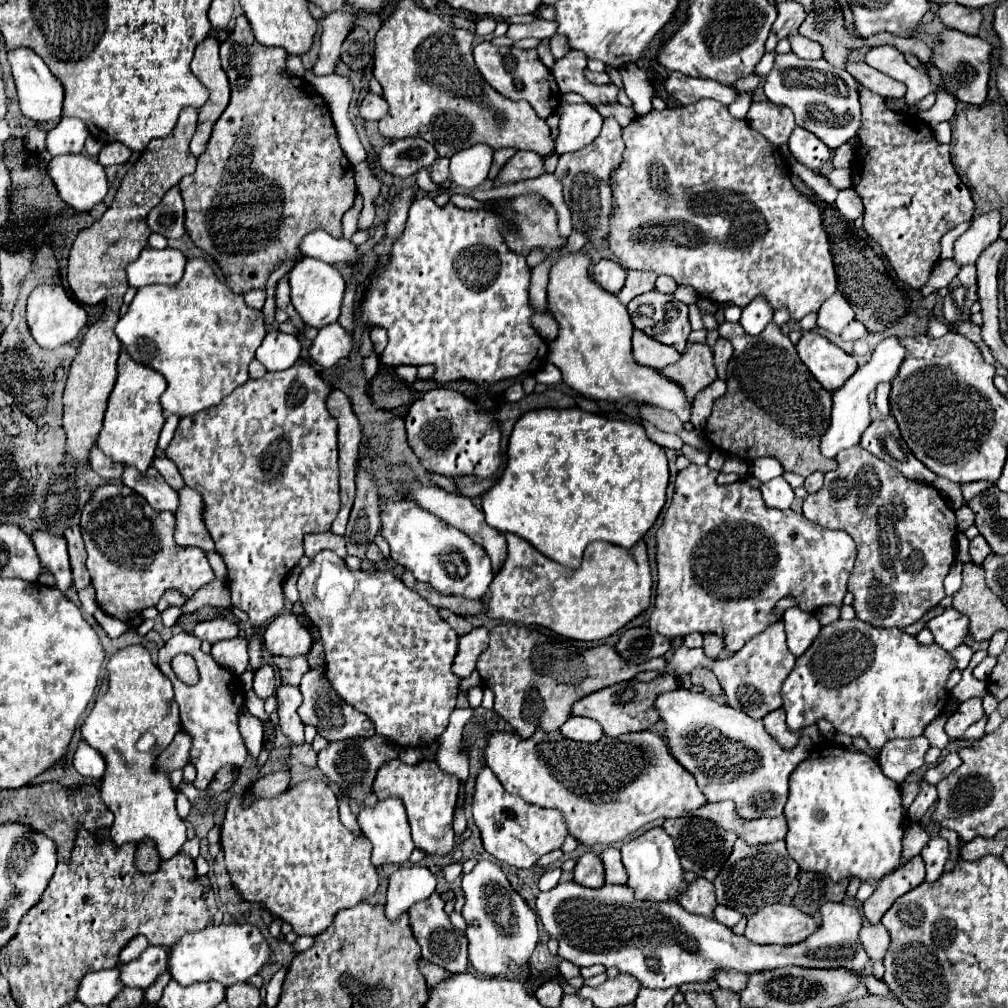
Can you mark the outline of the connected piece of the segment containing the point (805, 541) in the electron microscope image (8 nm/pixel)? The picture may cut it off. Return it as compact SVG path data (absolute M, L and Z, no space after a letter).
M689 464L685 470L681 470L677 474L677 482L675 482L675 494L673 494L673 502L671 508L667 508L665 516L663 516L663 524L657 530L657 596L655 596L655 608L653 614L649 618L649 628L653 632L659 632L665 638L677 638L677 636L687 636L691 632L699 632L699 634L717 634L719 638L723 638L725 642L725 650L727 652L737 652L747 640L751 640L751 636L763 632L763 628L769 622L775 622L779 618L771 618L773 606L777 604L777 600L785 598L785 596L795 596L797 606L801 610L813 612L821 606L833 604L833 606L841 606L841 600L847 592L847 578L853 570L853 562L857 556L857 548L853 538L847 532L839 532L839 530L827 530L821 526L815 526L811 520L807 520L803 514L789 510L777 510L777 508L767 508L761 492L757 488L751 488L749 484L745 484L743 480L737 480L733 484L727 486L719 486L715 482L717 472L711 470L709 466L697 466L697 464Z

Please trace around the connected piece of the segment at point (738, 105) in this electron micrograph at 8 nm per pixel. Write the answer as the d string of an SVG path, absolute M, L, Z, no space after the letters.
M745 92L739 100L735 100L735 104L729 106L729 114L731 114L733 118L745 118L745 114L747 114L751 102L753 102L753 100L751 100L751 94Z

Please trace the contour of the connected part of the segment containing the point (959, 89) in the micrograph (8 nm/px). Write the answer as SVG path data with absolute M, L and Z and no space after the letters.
M943 30L943 34L937 38L937 44L933 48L935 58L933 64L941 68L945 76L945 88L957 96L957 100L979 106L987 98L987 84L989 84L989 62L993 46L985 42L979 36L969 36L959 30Z

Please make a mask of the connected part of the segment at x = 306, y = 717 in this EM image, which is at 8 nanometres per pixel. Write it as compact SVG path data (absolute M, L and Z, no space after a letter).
M309 670L301 684L299 690L303 692L303 704L299 706L299 718L303 724L311 724L317 728L317 732L329 740L329 742L339 742L339 740L351 740L351 738L371 738L375 736L375 728L367 716L361 712L355 712L349 704L343 702L343 698L333 692L331 684L327 684L327 678L323 676L321 670Z

